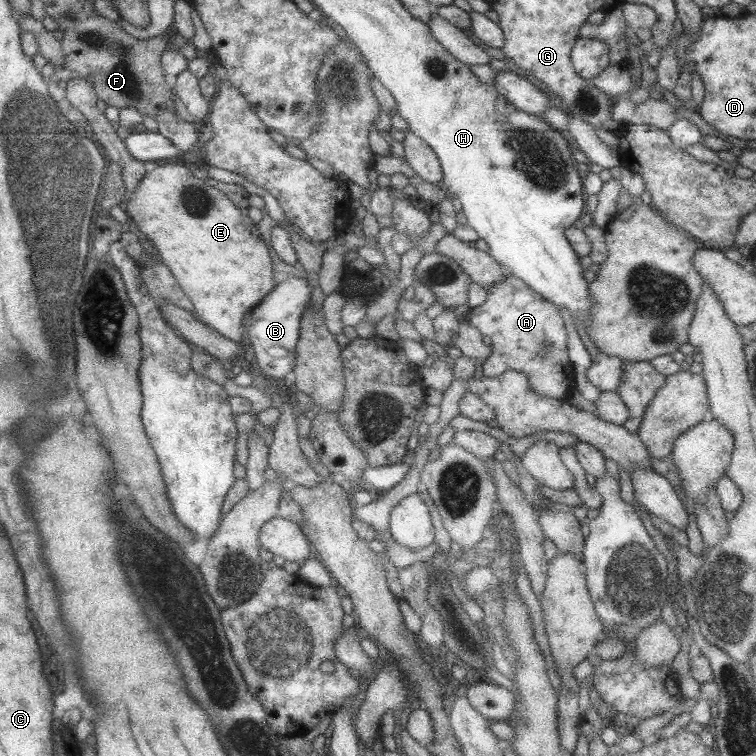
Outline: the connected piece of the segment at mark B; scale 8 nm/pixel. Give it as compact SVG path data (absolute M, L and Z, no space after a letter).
M288 275L285 281L271 289L253 311L243 316L244 341L253 366L264 376L281 380L295 366L295 345L299 340L299 320L309 302L311 288L303 278Z

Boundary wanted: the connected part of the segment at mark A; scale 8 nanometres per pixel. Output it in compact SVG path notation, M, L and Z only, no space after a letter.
M509 273L501 284L493 284L486 290L485 302L467 311L467 323L482 337L491 339L489 357L482 360L483 375L495 377L505 370L515 369L529 381L533 392L566 400L574 388L568 360L567 332L560 310Z

